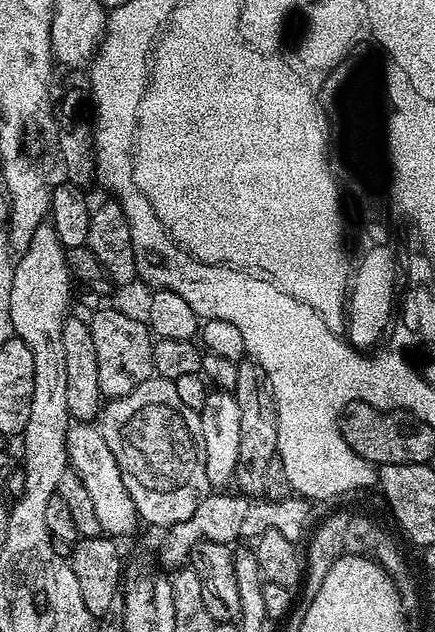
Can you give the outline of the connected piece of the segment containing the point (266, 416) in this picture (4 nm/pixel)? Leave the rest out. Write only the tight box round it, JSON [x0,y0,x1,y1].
[233,358,279,496]

